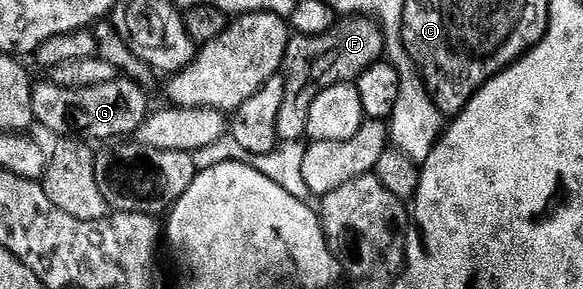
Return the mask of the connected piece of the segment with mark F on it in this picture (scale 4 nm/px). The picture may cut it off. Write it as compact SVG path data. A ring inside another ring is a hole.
M347 16L338 19L337 24L327 30L327 34L294 35L287 46L283 65L285 97L279 110L278 141L302 139L307 126L307 110L311 110L314 98L323 90L327 90L327 86L355 82L385 55L385 40L381 27L376 20L368 16Z

